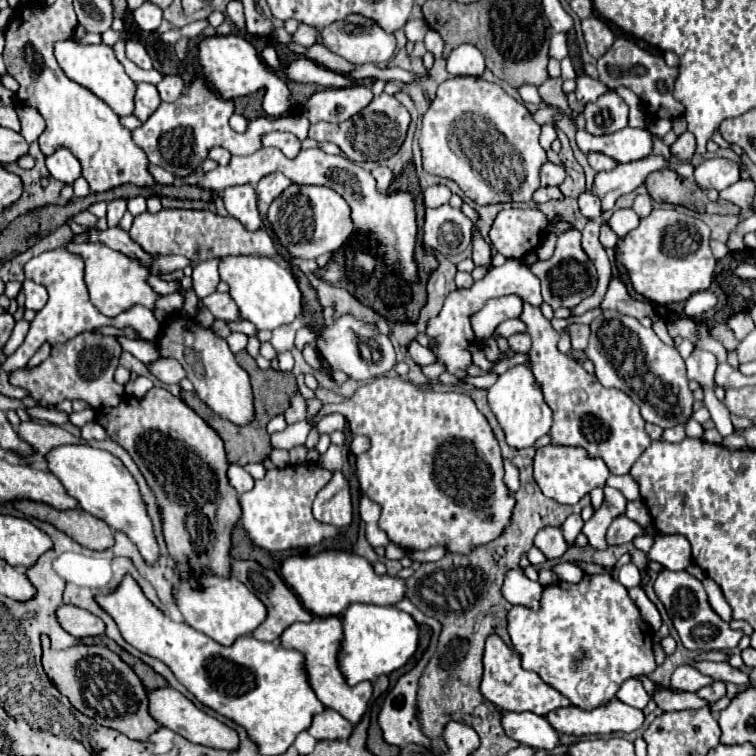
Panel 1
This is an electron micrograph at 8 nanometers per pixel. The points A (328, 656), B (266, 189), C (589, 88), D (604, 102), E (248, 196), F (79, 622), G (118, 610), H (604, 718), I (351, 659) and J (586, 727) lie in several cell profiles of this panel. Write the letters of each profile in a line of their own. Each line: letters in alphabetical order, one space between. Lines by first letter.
A
B
C
D
E
F
G
H J
I

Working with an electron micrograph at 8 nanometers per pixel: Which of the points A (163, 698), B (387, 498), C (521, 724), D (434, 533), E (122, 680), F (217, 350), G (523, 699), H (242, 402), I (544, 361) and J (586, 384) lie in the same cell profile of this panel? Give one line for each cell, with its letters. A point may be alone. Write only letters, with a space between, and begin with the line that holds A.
A
B D
C
E
F H
G
I J

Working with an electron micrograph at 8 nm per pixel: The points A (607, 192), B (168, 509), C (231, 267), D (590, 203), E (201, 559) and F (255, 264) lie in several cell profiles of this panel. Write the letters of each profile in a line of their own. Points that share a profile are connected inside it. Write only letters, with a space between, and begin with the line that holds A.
A
B E
C F
D

